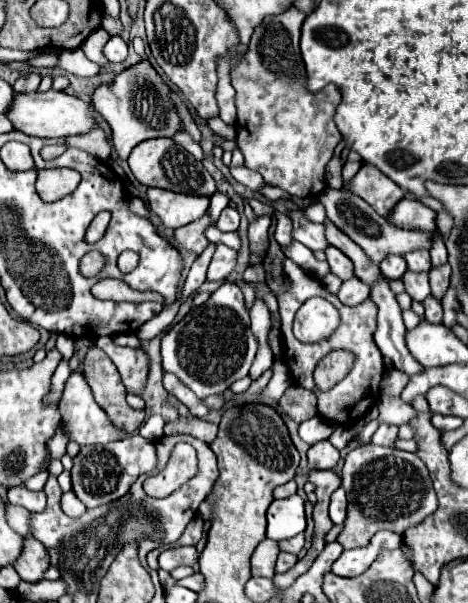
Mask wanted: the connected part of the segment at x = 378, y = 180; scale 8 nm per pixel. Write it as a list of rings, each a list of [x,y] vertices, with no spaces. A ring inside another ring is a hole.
[[[367,163],[351,179],[351,191],[353,195],[367,201],[385,219],[393,213],[397,201],[405,197],[405,191],[401,187],[397,187],[389,177],[381,175],[381,171],[369,167]]]

